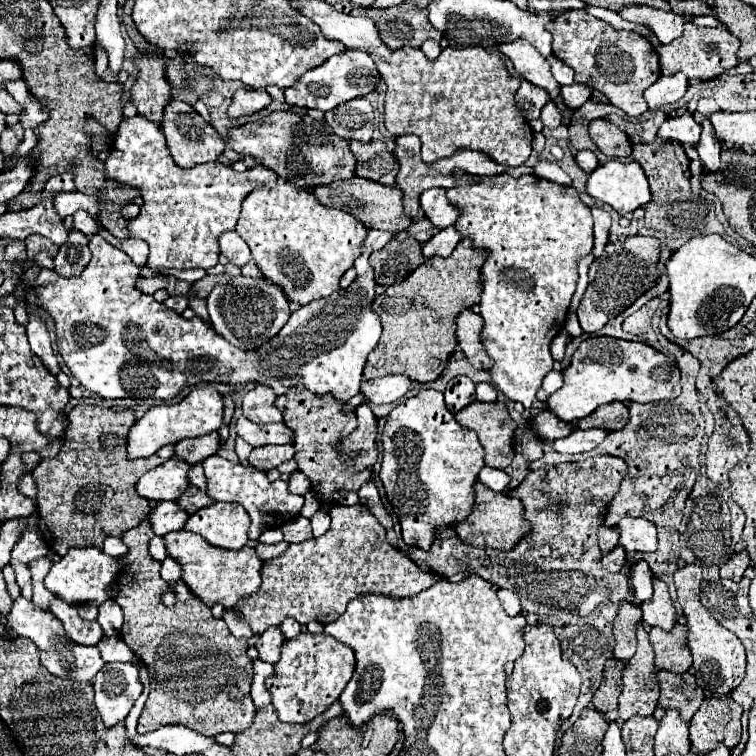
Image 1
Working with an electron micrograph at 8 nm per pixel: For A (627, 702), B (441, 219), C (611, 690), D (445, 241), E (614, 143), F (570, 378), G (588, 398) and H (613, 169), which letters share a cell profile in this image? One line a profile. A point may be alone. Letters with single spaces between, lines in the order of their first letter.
A
B
C
D
E
F G
H

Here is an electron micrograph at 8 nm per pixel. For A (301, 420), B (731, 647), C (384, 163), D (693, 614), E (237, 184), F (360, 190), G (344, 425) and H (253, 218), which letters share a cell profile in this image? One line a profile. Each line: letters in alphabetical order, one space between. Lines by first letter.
A G
B D
C
E
F
H

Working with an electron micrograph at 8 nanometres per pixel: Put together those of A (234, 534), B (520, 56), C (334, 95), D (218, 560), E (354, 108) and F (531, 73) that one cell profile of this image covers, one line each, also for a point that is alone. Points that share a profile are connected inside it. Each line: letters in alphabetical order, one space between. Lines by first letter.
A
B F
C
D
E

